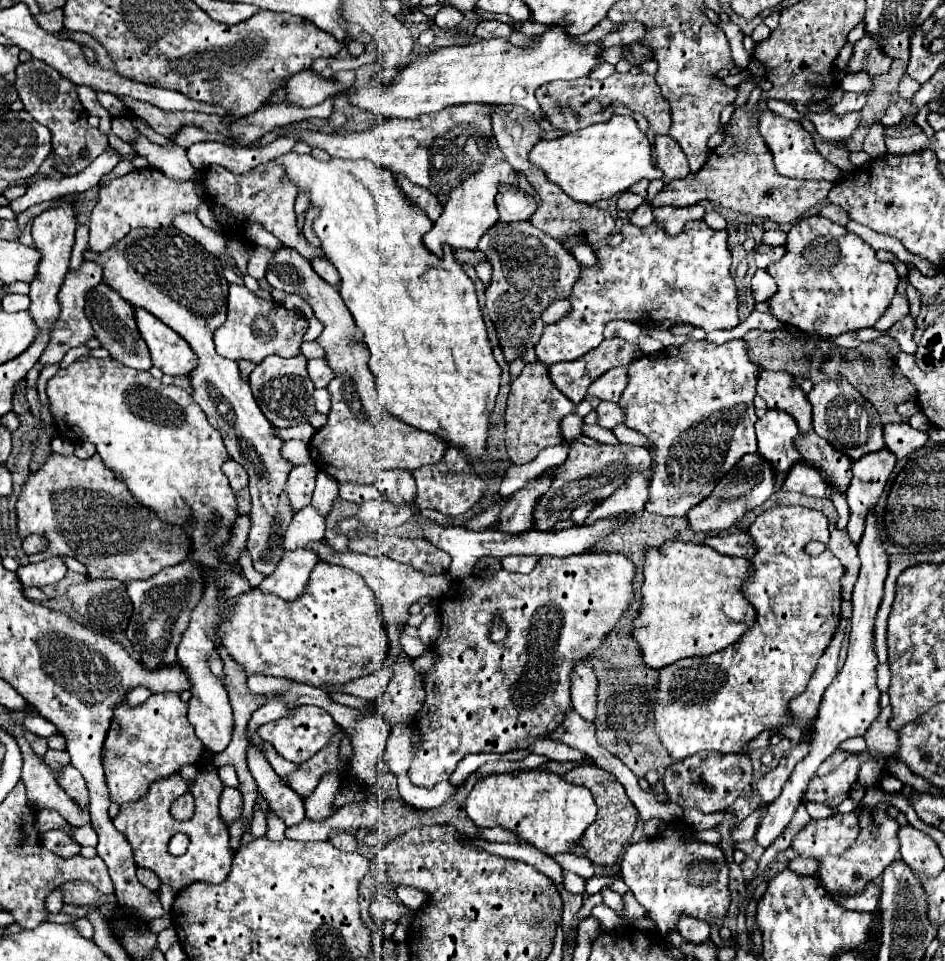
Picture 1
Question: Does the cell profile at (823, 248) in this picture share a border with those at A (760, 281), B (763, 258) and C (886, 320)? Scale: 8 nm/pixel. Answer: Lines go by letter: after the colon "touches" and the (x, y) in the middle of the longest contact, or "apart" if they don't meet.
A: touches (775, 283)
B: touches (778, 259)
C: touches (886, 309)

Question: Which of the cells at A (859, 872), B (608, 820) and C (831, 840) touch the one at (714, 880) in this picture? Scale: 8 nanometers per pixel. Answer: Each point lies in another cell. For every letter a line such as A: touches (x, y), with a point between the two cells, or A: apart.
A: apart
B: touches (622, 854)
C: apart

